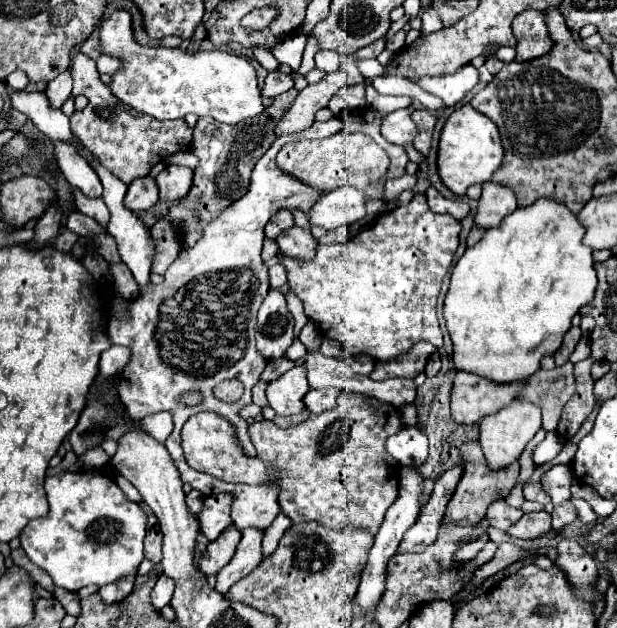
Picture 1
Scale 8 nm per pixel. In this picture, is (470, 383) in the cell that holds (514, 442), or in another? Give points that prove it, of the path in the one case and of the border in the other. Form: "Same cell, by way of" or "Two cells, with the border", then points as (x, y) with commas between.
Two cells, with the border (479, 423), (481, 419), (499, 412), (502, 408), (507, 407), (508, 404), (511, 404), (512, 400), (518, 398)

